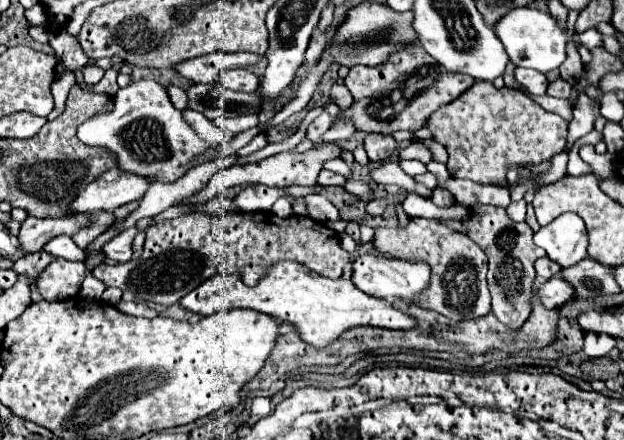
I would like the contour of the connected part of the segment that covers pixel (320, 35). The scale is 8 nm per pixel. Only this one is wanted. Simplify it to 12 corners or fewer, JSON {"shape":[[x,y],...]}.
{"shape":[[315,31],[305,61],[317,65],[317,59],[327,49],[325,33]]}

